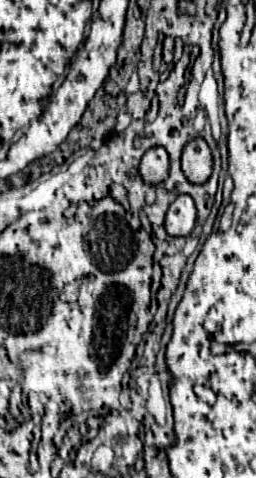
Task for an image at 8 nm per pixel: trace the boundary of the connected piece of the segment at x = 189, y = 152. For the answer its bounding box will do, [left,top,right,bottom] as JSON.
[182,138,212,184]

